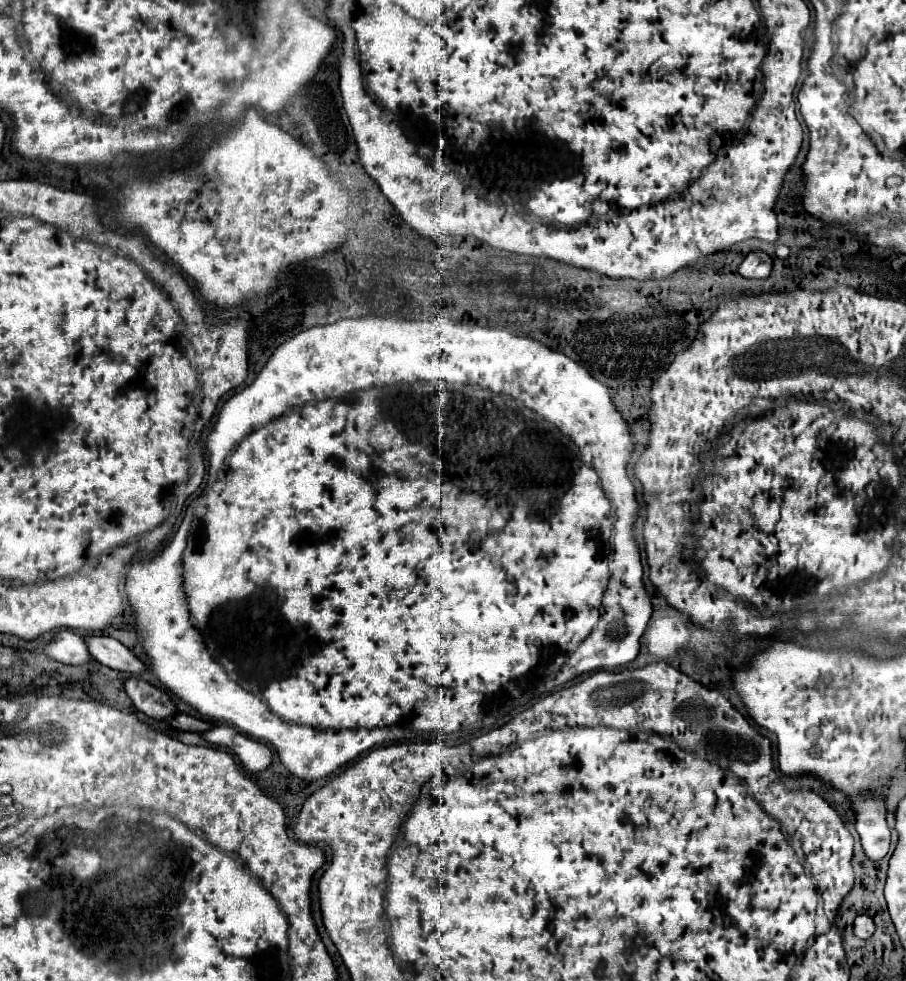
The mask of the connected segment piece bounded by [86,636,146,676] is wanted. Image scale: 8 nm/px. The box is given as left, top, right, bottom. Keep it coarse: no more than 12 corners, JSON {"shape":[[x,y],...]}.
{"shape":[[88,636],[92,658],[138,676],[146,664],[110,636]]}

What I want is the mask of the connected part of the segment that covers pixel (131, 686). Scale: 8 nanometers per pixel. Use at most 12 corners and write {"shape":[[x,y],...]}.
{"shape":[[146,680],[124,684],[136,710],[154,720],[176,716],[166,690]]}

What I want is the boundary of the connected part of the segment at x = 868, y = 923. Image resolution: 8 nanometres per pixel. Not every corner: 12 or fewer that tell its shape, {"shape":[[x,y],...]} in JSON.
{"shape":[[870,916],[854,920],[854,934],[864,940],[874,934],[874,922]]}

